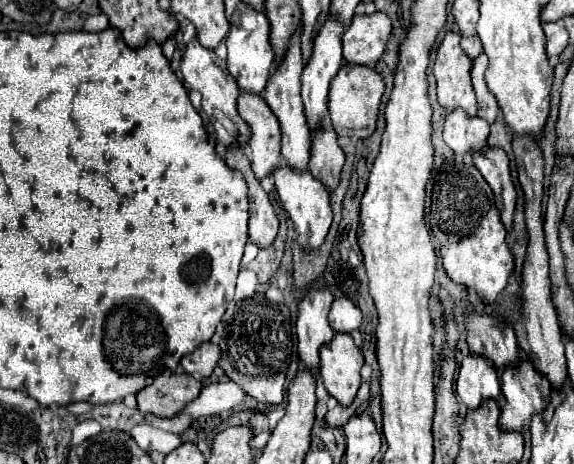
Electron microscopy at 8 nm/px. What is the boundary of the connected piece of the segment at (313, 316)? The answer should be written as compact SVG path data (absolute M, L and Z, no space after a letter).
M316 290L304 296L298 304L298 320L296 320L296 334L298 334L298 358L304 370L318 374L320 358L318 350L326 342L334 338L334 330L328 324L328 314L334 298L330 290Z

